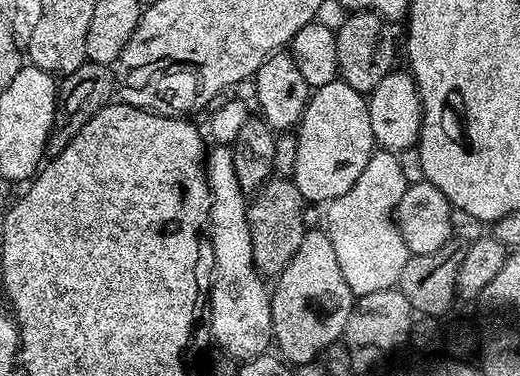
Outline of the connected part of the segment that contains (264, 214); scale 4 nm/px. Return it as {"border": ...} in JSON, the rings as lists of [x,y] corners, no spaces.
{"border":[[[273,176],[261,190],[251,195],[248,202],[248,223],[250,224],[250,244],[256,269],[264,276],[275,276],[286,268],[290,256],[302,244],[302,236],[306,229],[304,223],[306,201],[299,194],[291,178]]]}

